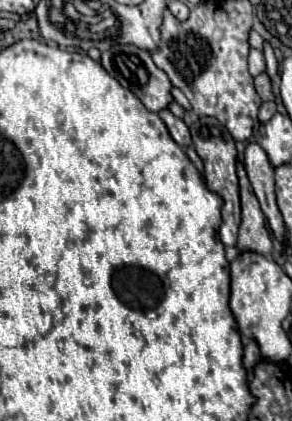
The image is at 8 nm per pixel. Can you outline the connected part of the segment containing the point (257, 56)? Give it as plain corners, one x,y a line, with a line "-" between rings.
252,49
252,51
250,51
250,57
248,57
248,67
250,67
250,75
252,75
252,77
264,73
264,71
266,71
266,59
264,59
264,53

